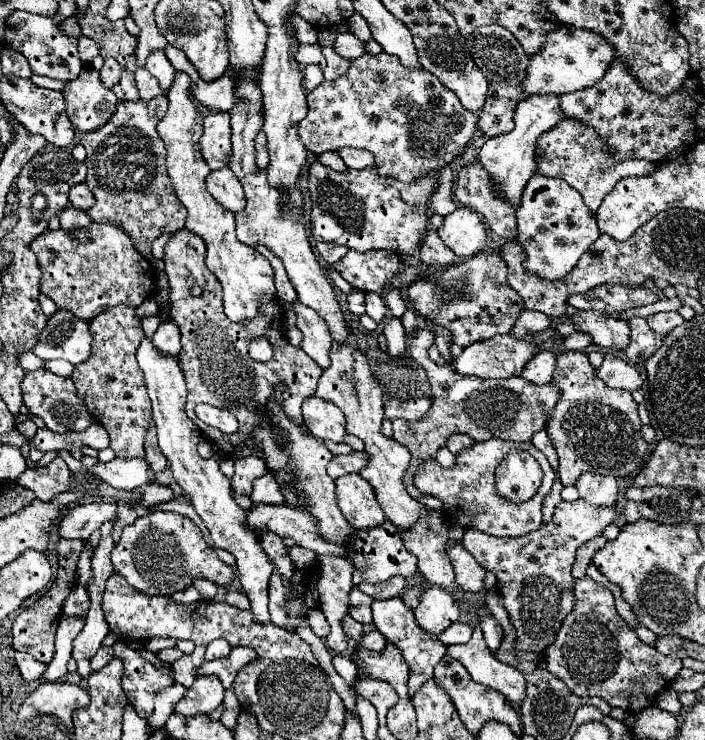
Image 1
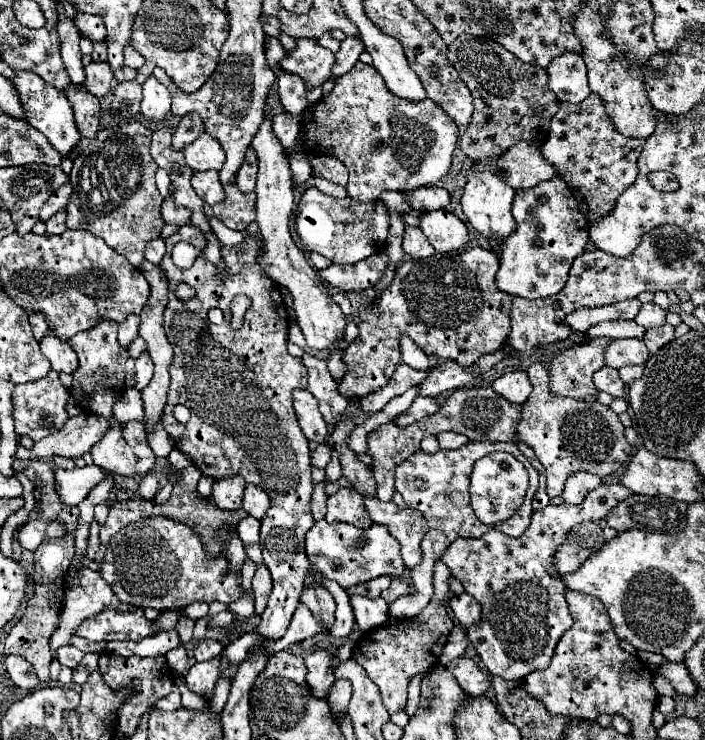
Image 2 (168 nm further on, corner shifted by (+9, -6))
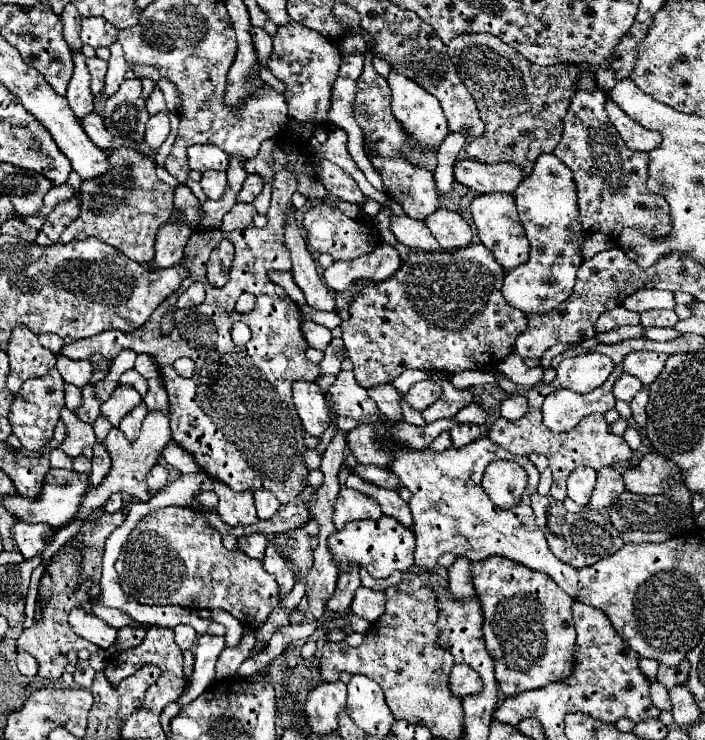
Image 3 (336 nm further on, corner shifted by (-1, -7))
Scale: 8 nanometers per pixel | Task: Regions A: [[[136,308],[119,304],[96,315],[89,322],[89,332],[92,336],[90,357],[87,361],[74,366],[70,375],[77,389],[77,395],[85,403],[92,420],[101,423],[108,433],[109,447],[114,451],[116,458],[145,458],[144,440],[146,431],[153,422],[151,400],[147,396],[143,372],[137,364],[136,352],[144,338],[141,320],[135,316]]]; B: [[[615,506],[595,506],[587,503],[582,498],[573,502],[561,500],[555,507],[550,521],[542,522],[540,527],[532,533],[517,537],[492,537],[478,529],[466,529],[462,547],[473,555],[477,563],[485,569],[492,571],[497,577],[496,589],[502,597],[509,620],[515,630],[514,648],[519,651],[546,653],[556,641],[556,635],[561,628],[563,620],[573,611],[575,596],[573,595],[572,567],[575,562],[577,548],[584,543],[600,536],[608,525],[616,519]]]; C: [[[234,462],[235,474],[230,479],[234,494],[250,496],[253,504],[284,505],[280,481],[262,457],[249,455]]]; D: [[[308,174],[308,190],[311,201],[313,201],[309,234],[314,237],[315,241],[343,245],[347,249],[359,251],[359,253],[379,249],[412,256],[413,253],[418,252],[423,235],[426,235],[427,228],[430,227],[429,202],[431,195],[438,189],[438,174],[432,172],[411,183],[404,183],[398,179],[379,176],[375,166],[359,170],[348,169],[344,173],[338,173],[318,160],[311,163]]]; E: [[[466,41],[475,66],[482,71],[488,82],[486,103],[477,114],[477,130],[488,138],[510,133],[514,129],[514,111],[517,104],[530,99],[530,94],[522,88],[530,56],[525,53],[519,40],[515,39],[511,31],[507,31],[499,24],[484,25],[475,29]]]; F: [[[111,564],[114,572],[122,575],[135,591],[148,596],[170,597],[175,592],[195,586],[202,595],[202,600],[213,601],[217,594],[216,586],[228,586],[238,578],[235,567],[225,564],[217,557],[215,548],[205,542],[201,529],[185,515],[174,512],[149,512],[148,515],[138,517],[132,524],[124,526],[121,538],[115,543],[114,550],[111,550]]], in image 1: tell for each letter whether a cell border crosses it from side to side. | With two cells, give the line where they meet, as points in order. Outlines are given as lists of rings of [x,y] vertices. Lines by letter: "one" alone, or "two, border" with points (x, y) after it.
A: one
B: one
C: two, border (269, 471), (258, 476), (253, 481), (250, 495)
D: one
E: one
F: two, border (194, 585), (192, 581), (196, 577), (206, 578), (216, 585)

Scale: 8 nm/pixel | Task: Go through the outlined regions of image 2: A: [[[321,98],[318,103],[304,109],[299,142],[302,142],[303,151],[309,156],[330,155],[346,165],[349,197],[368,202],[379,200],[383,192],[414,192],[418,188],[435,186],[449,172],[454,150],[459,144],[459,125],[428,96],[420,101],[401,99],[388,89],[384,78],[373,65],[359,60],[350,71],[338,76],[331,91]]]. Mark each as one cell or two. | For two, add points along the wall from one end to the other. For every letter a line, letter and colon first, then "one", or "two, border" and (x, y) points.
A: one

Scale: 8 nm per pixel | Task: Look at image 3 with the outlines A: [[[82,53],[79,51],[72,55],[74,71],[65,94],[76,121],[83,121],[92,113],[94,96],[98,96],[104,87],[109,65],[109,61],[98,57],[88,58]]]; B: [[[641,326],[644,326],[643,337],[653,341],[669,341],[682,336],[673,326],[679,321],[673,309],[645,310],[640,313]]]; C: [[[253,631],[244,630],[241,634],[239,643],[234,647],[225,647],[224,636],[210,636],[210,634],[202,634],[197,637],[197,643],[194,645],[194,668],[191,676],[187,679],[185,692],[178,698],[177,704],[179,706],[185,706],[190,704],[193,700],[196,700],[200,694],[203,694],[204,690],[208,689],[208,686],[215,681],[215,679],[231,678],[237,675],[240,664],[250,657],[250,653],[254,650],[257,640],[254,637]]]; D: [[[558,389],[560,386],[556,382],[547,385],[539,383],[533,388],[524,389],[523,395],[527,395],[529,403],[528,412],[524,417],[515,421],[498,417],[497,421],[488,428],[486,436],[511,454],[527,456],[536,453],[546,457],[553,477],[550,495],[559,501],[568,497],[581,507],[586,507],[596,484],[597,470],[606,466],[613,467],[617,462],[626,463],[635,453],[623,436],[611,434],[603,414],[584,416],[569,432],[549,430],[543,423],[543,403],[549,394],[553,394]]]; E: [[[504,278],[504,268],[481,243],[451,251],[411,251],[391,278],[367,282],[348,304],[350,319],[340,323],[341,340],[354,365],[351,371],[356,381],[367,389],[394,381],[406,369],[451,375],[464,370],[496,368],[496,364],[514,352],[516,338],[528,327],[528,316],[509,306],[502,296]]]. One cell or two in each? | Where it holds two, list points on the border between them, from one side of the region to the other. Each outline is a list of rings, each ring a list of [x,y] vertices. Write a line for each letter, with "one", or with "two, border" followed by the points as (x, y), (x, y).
A: two, border (87, 57), (84, 60), (90, 77), (89, 90), (94, 95)
B: two, border (672, 327), (650, 326), (645, 329)
C: two, border (225, 647), (214, 664), (215, 678)
D: two, border (596, 471), (588, 466), (580, 466), (575, 469), (566, 479), (567, 496)
E: one

